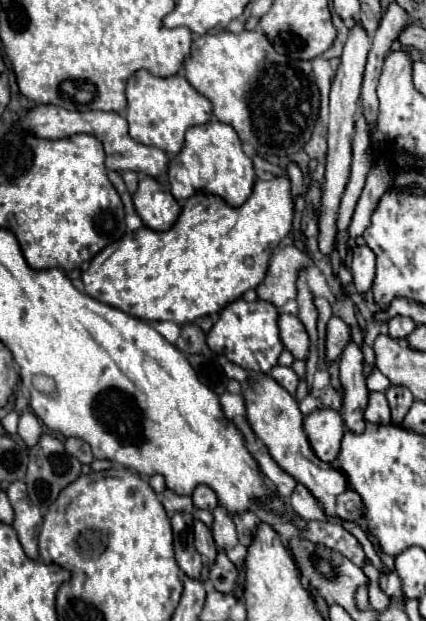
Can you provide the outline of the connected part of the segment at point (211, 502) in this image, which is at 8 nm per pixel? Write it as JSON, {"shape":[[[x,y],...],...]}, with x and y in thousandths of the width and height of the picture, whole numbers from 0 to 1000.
{"shape":[[[479,779],[460,783],[460,789],[455,789],[455,795],[451,795],[451,805],[455,805],[455,815],[460,815],[460,818],[493,821],[493,824],[512,815],[512,802],[507,802],[502,789],[488,786],[488,783],[479,783]]]}

